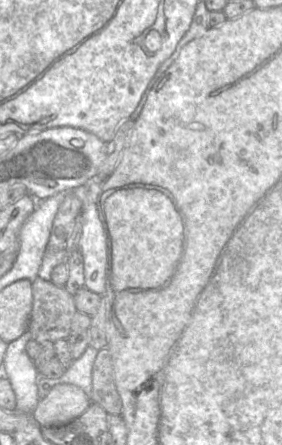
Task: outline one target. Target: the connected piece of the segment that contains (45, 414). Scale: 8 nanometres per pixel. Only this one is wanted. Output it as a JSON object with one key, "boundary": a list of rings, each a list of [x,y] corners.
{"boundary":[[[60,384],[40,399],[31,415],[41,427],[57,427],[78,418],[91,403],[84,390],[72,384]]]}

